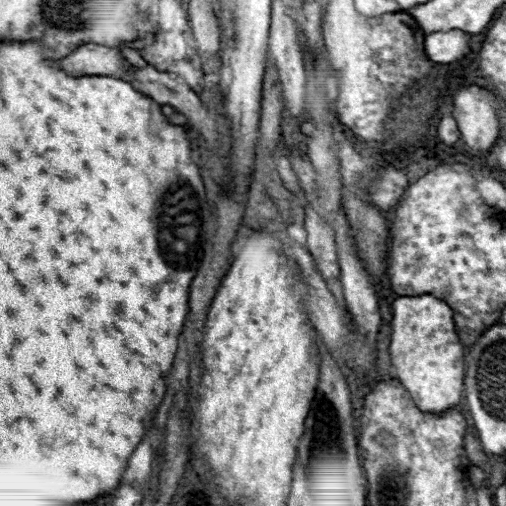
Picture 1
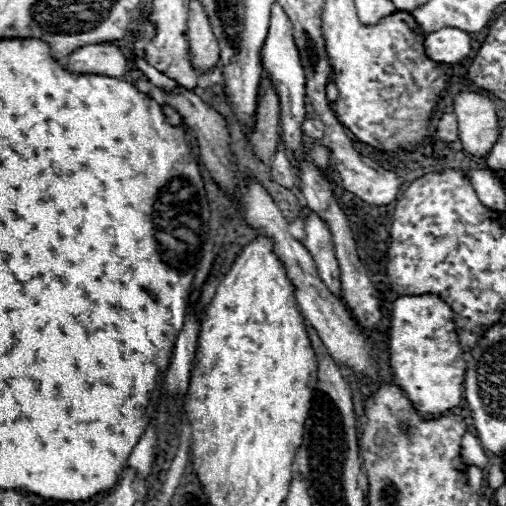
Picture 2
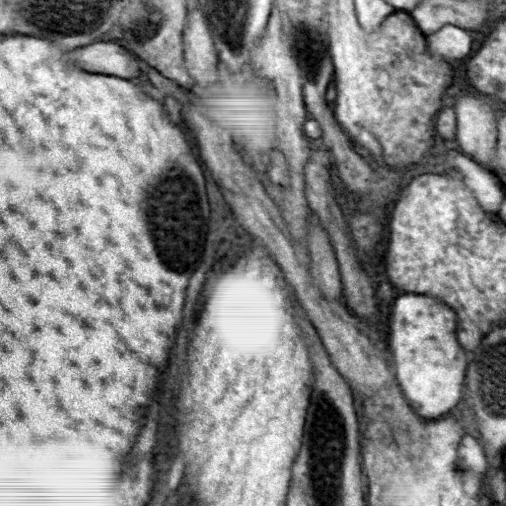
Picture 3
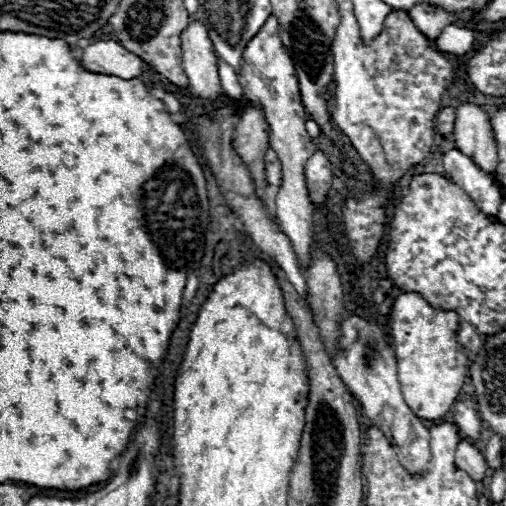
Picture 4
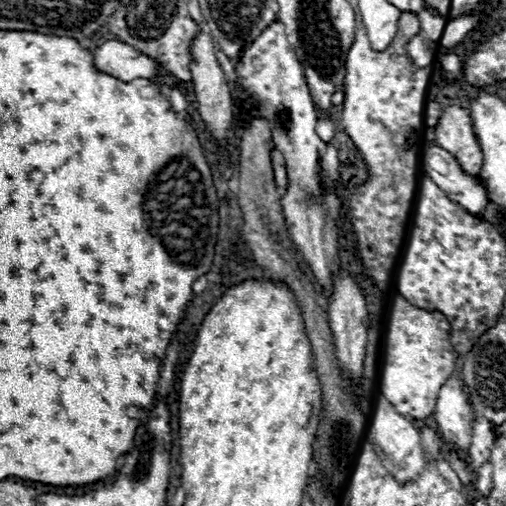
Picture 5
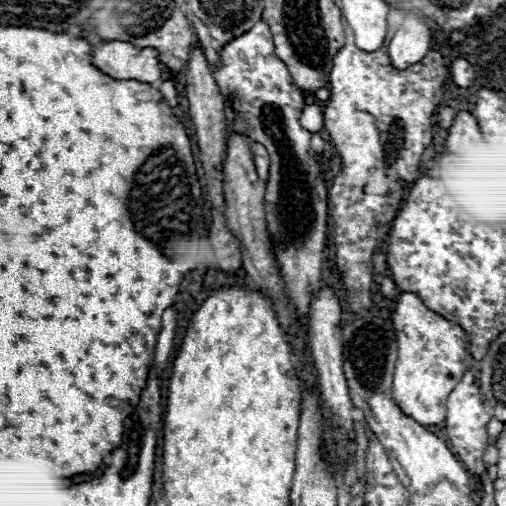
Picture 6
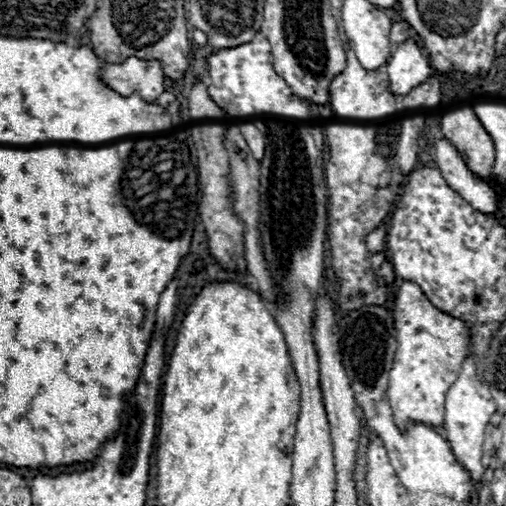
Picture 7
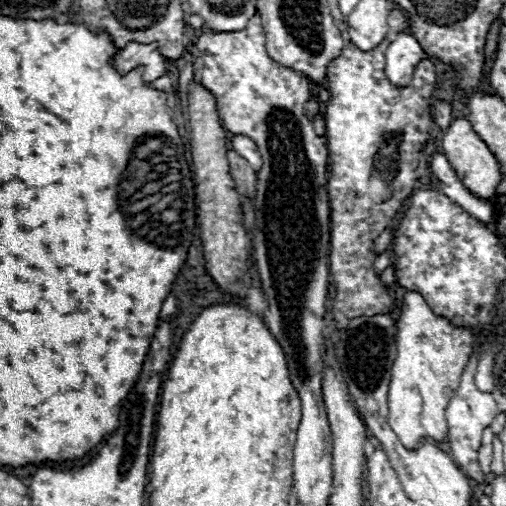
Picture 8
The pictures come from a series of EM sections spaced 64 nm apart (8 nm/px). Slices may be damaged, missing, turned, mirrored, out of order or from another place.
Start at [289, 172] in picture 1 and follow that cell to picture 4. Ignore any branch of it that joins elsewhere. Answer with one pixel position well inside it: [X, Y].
[273, 167]

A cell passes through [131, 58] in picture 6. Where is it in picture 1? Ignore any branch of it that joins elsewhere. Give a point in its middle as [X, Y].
[92, 59]

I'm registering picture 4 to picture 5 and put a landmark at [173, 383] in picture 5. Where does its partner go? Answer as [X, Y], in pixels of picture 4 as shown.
[164, 381]

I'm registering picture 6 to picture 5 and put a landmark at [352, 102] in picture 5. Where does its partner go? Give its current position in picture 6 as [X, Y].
[339, 99]

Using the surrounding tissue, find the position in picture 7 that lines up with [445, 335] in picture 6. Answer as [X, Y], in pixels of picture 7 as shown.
[444, 326]

